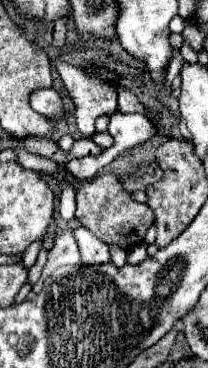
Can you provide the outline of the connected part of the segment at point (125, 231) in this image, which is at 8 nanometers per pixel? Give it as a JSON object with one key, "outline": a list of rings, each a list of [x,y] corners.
{"outline":[[[105,174],[99,178],[93,178],[89,182],[85,182],[81,186],[81,190],[77,192],[77,212],[75,218],[87,228],[91,230],[97,238],[101,238],[107,244],[119,244],[121,248],[131,248],[135,244],[139,244],[145,236],[145,228],[153,222],[153,210],[145,204],[135,202],[129,192],[125,192],[121,188],[121,180],[119,176],[113,174]]]}

